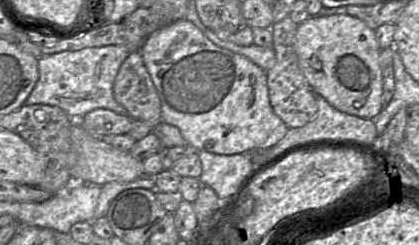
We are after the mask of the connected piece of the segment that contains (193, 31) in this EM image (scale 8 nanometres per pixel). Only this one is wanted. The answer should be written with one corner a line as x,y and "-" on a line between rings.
186,18
146,37
140,53
161,102
161,120
176,126
189,147
220,155
250,153
280,142
288,131
269,100
266,71
209,40

